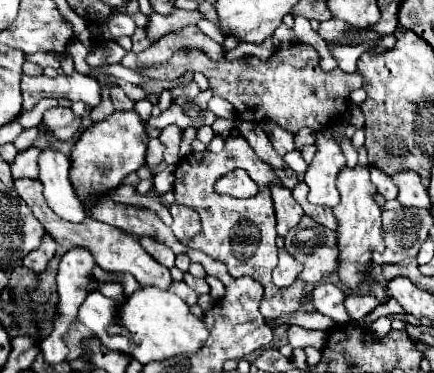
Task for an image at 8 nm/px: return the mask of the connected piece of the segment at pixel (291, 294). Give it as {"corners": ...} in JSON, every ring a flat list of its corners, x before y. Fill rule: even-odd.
{"corners":[[229,136,225,140,225,150,221,154,213,154,213,152,205,150,205,152,191,152,187,158,183,158,177,164,175,186,173,186,175,200,179,204,185,204,185,206,193,208,201,216,203,228,201,228,201,232,197,236,193,236,189,240,189,248,197,248,197,250,209,254,211,258,223,262,231,276,251,276,257,282,261,282,263,288,265,288,265,312,263,312,265,318,279,318,283,314,297,312,299,306,301,306,301,298,303,298,303,282,301,280,297,280,289,288,275,288,275,284,271,284,271,272,273,272,273,268,277,264,277,246,275,246,277,232,275,232,275,208,273,208,273,198,271,198,271,186,277,184,277,182,279,182,277,174,255,156,255,150,249,146,247,140,243,140,243,136,239,136,239,138],[235,168,244,169,252,180,257,183,259,194,255,198,239,200,239,198,233,198,233,196,223,196,223,194,215,192,215,182,221,176,225,176,227,172,235,170]]}

